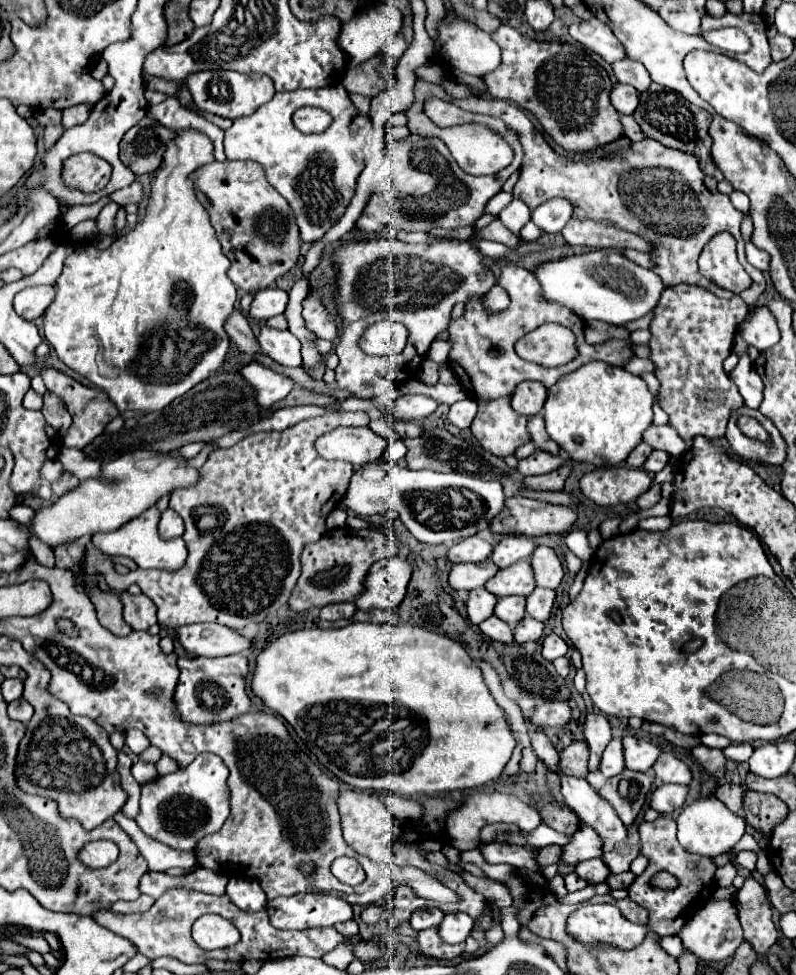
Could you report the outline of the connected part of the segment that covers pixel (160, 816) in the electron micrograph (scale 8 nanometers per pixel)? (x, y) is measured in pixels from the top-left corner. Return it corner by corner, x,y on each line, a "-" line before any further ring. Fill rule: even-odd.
201,753
191,765
183,767
181,771
157,777
157,781
151,781
141,787
141,811
135,817
137,825
143,833
153,837
159,843
165,843
179,851
193,851
197,841
209,833
217,833
225,819
229,817
229,787
227,787
229,769
225,763
213,755
213,753

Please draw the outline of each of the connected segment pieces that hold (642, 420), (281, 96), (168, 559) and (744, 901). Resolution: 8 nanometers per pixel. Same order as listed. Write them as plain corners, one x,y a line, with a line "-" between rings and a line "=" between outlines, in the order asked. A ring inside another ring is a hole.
593,361
561,377
549,391
537,381
525,381
511,395
513,409
525,417
543,409
547,433
559,447
573,461
595,467
619,465
629,457
633,447
641,443
643,431
653,423
653,401
655,397
641,377
603,361
=
343,85
311,91
275,93
271,101
261,105
257,113
233,121
225,131
227,159
257,161
265,167
269,183
287,199
295,213
301,239
305,243
319,241
345,213
357,185
357,177
365,169
365,137
371,121
355,109
-
301,105
319,105
333,117
331,127
323,133
301,133
291,117
=
157,507
147,509
141,517
133,519
131,523
125,523
121,529
115,529
113,533
97,533
93,535
93,547
97,547
105,555
125,555
137,563
141,569
179,569
187,559
187,549
183,539
171,539
163,541
157,533
159,523
159,511
=
751,875
745,877
743,887
735,893
735,907
743,925
743,937
753,945
759,959
765,959
769,947
777,941
777,929
771,919
771,903
767,891

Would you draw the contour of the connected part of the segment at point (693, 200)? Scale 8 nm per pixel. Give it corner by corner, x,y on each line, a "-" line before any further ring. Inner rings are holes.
417,81
415,83
415,105
405,113
409,117
409,131
415,135
421,133
441,133
441,129
425,115
423,105
429,97
439,97
443,101
451,101
453,105
473,111
473,113
487,113
501,117
509,127
513,127
523,143
525,149
525,165
521,165
521,177
513,187
513,197
521,199
529,209
535,209
537,205
545,203
553,197
565,197
573,203
575,215
589,217
589,219
605,219
617,225
619,229
637,233
639,237
653,243
657,249
651,255
655,261
655,273
663,279
665,285
697,285
705,287
711,293
715,293
721,299
731,299
731,291
723,291
721,287
713,285
707,277
699,273
697,259
701,249
711,241
711,237
719,231
727,231
737,239
737,255
739,261
745,263
747,273
753,279
753,285
745,289
739,297
753,307
759,299
759,295
765,291
765,277
759,269
751,267
745,259
745,241
741,239
741,219
743,213
737,211
727,195
721,195
717,191
717,181
709,175
705,175
699,169
699,163
693,155
669,149
655,139
643,139
639,143
633,143
629,149
619,151
607,159
589,159
589,161
571,161
563,155
557,155
543,139
543,135
535,129
535,125
525,117
525,113
505,101
497,99
485,99
485,97
471,97
471,99
453,99
449,93
443,91
443,87

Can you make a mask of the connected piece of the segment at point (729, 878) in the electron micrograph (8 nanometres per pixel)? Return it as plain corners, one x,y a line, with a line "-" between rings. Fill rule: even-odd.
727,863
727,865
723,865
723,867
719,867
719,869
717,869
715,881
717,881
717,885
719,885
719,887
729,887
729,885
733,883
735,875
737,875
735,865
733,865
733,863

